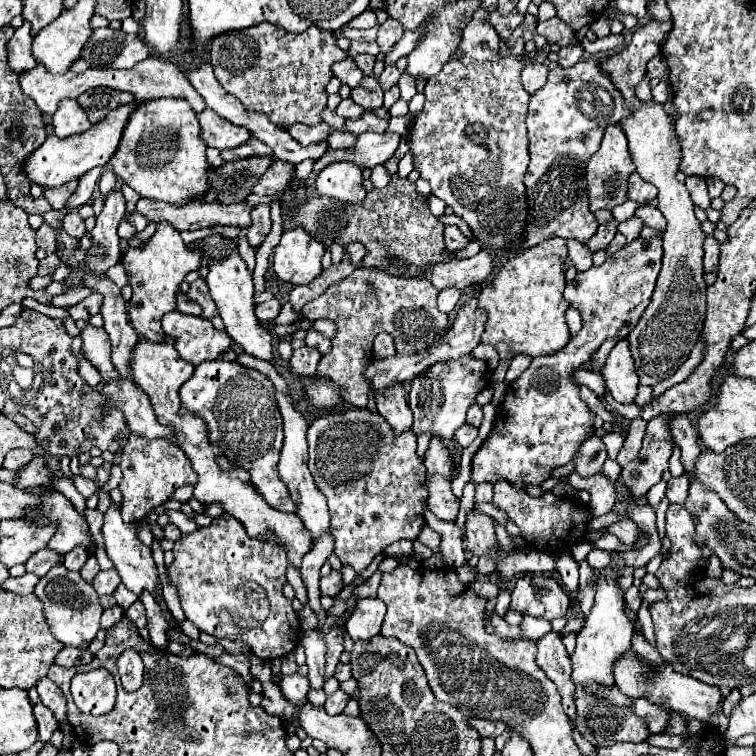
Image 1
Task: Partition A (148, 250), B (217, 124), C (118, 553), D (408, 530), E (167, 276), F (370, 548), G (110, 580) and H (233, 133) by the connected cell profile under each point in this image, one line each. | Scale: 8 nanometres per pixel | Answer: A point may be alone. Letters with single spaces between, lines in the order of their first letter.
A E
B H
C
D F
G

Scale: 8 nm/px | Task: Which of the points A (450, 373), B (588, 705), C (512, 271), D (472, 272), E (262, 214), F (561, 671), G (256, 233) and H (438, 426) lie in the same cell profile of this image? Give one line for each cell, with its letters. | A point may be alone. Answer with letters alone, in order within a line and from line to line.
A H
B
C
D
E G
F

